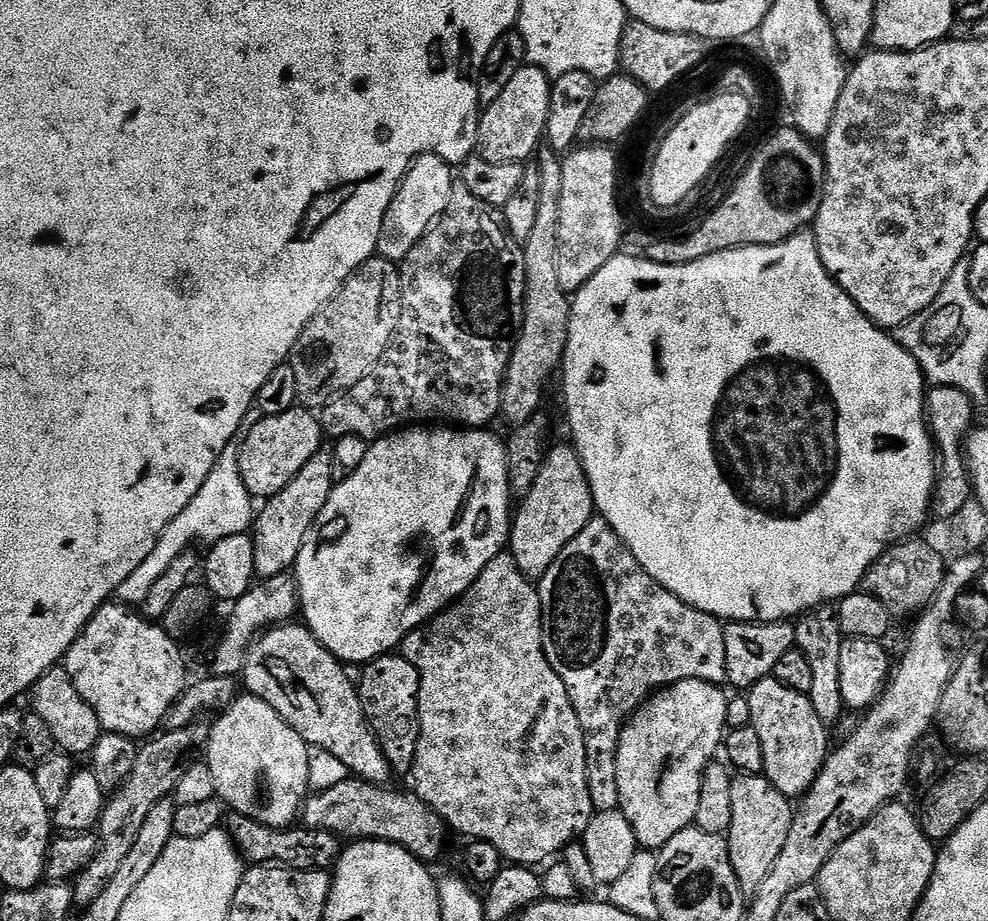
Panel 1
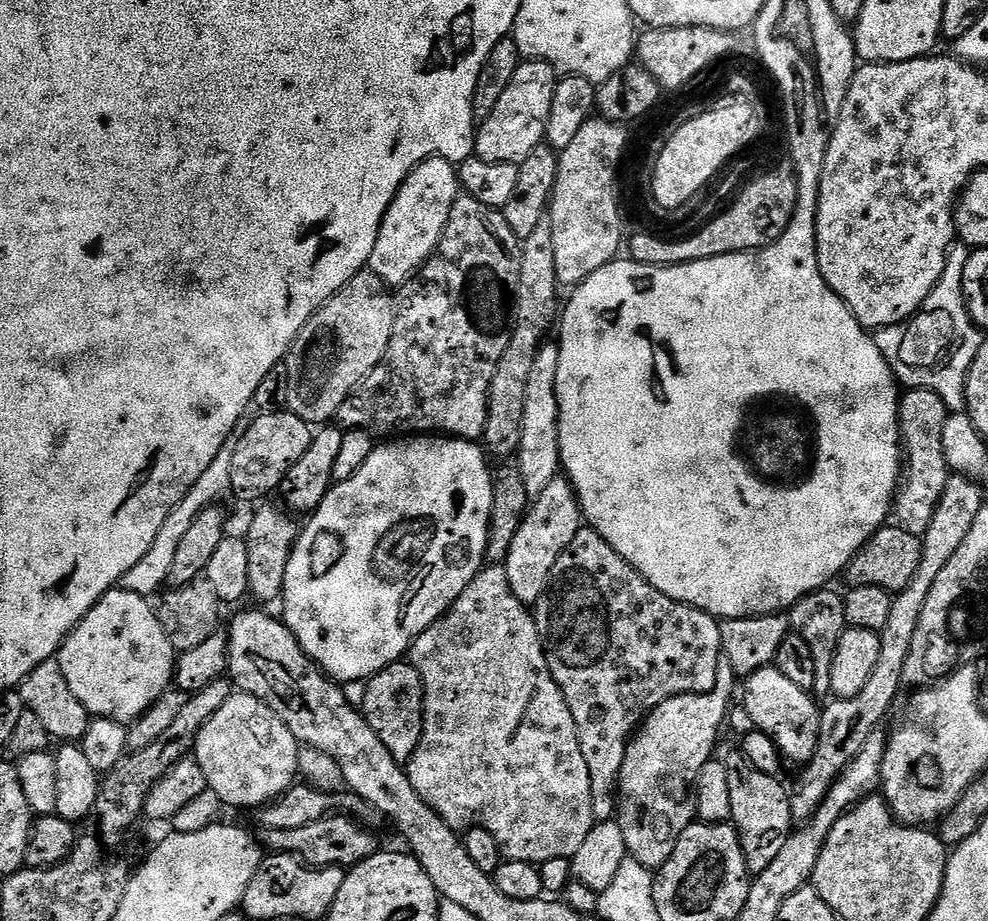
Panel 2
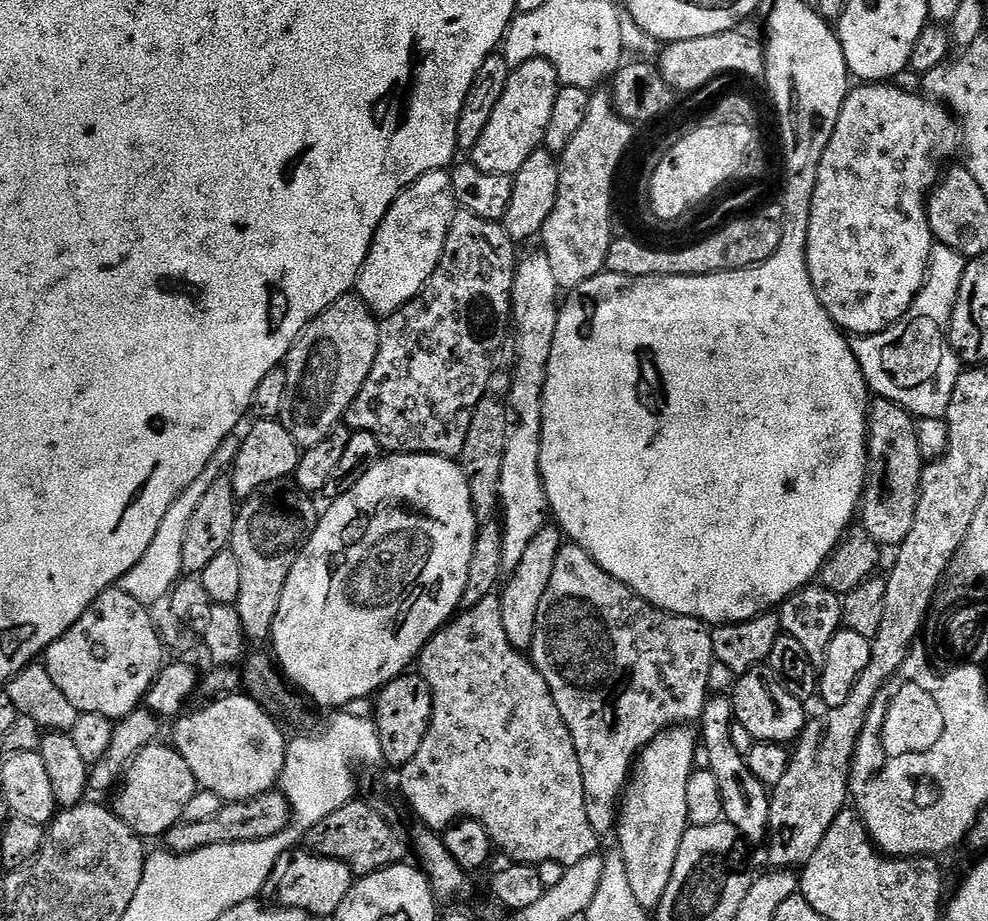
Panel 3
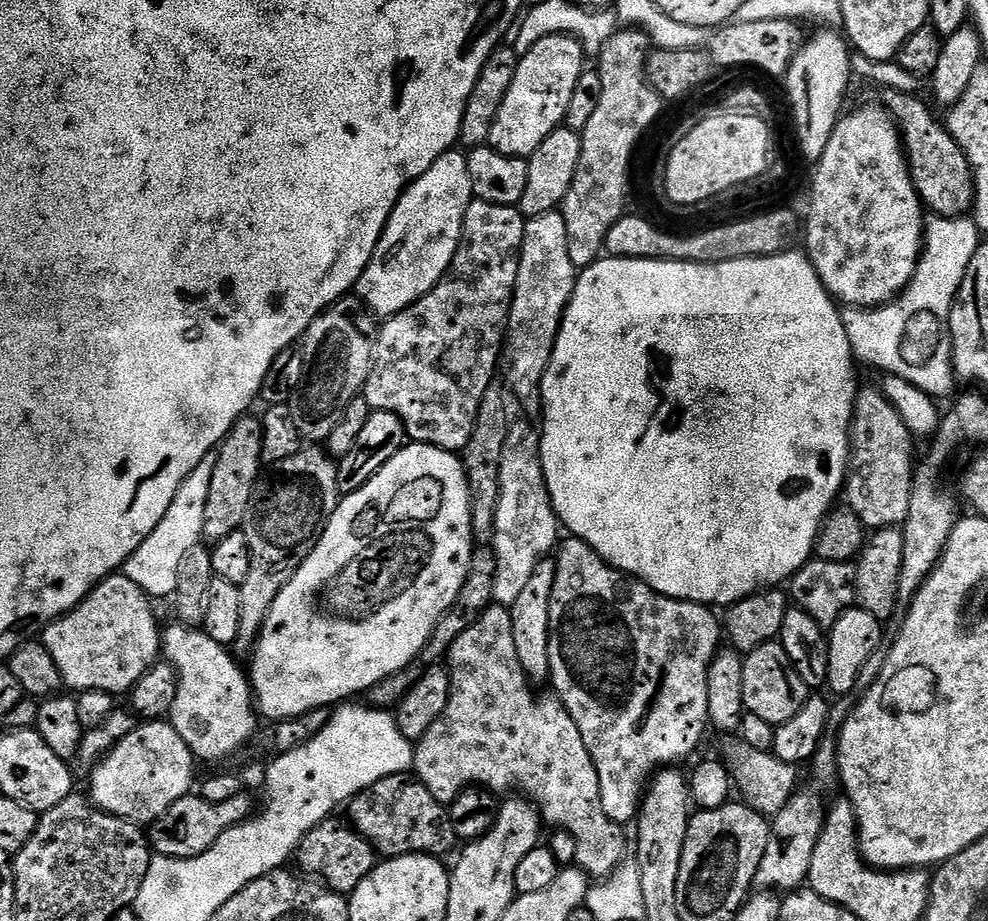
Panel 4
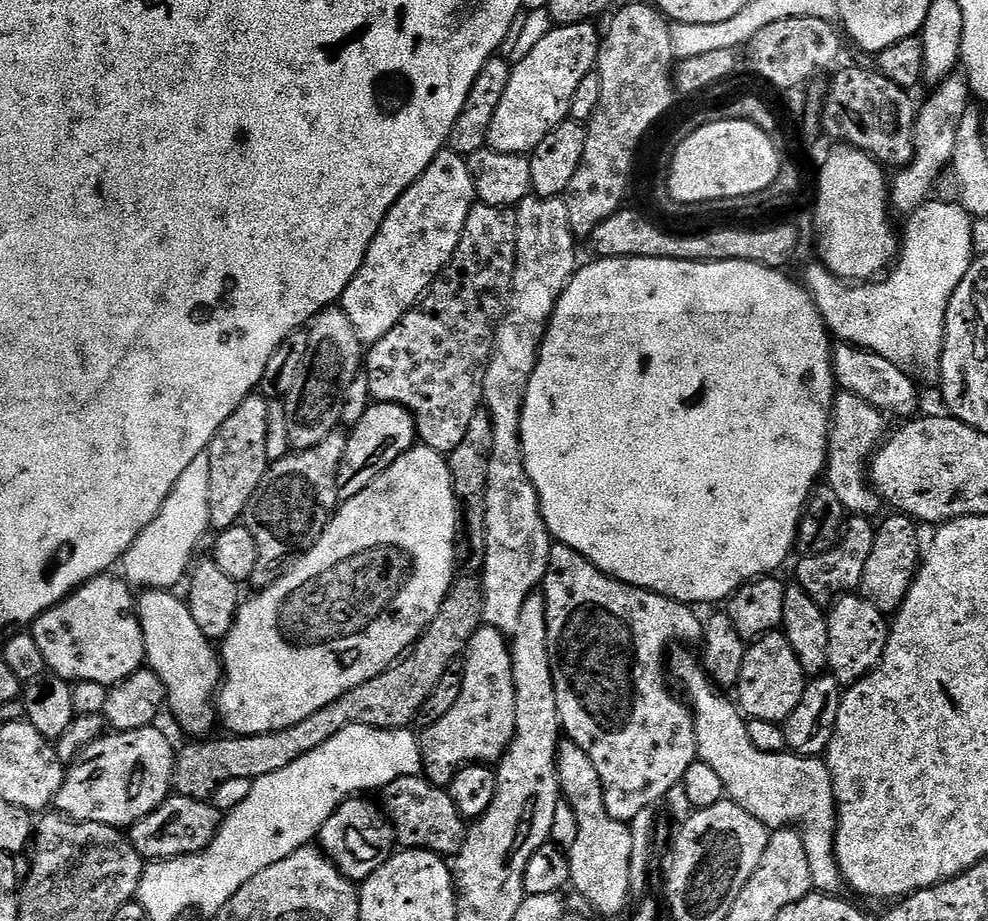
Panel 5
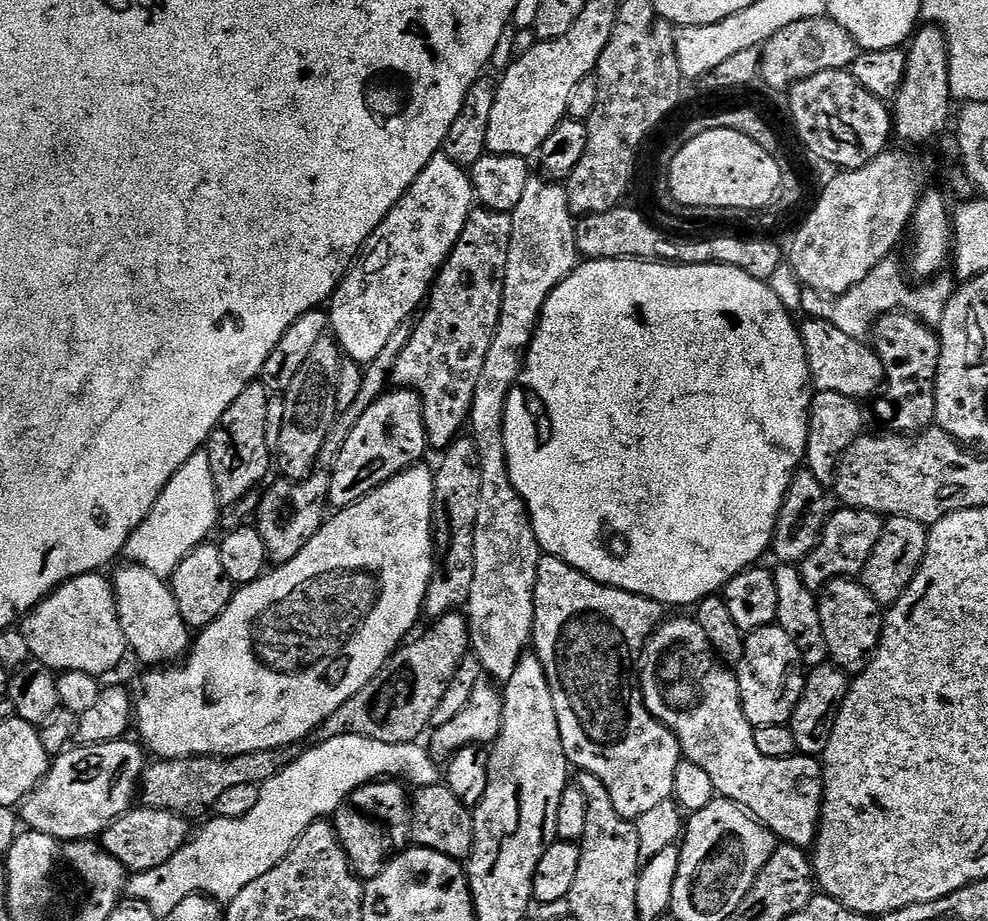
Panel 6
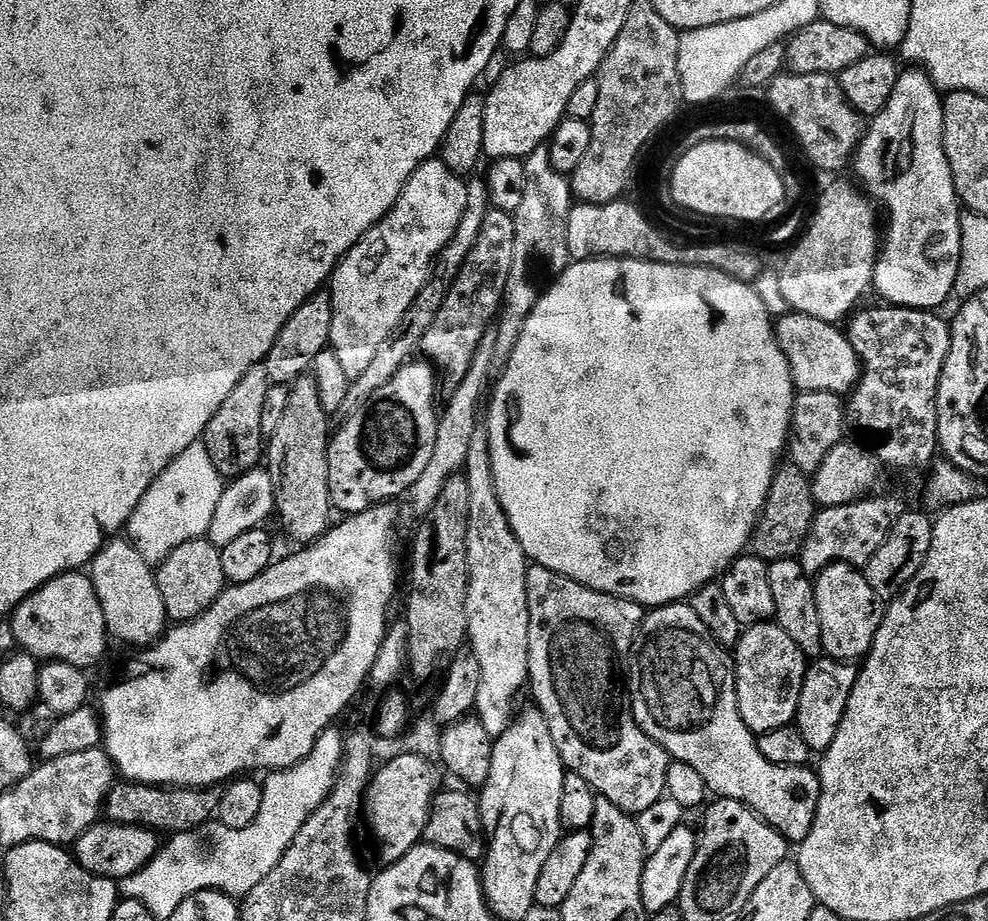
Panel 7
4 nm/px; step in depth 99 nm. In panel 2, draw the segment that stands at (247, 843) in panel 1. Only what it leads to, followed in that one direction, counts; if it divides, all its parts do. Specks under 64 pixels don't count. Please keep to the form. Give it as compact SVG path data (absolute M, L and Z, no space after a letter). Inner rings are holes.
M348 814L323 816L318 822L310 822L310 826L302 826L298 830L263 829L262 844L269 853L299 856L305 864L311 864L314 868L351 866L362 863L382 848L379 838L360 824L363 823L359 819Z

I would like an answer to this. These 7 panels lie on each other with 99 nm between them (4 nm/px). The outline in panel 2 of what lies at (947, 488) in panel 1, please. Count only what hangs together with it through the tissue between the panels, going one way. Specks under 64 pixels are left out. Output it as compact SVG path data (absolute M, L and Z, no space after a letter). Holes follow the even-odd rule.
M927 388L907 389L901 395L899 418L906 471L903 482L897 489L894 514L895 517L898 516L897 523L915 536L923 537L929 528L934 510L948 485L950 469L944 453L943 430L949 413L950 410L945 406L941 396ZM928 464L936 467L936 473L929 478L928 484L920 484L920 479L932 472Z

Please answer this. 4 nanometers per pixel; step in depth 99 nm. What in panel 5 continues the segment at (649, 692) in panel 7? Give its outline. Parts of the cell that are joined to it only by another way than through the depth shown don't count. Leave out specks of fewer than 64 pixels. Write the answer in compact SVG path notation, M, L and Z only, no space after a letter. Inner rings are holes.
M676 646L667 653L666 672L671 683L682 691L688 692L687 699L692 709L692 721L696 727L696 754L699 763L710 766L718 778L722 778L727 799L732 800L746 814L754 814L770 830L797 828L802 842L806 846L806 858L810 858L810 878L813 889L825 894L839 893L842 888L840 867L836 861L836 799L832 775L823 759L811 756L794 756L791 754L760 753L750 742L747 734L748 720L742 715L739 707L727 700L725 693L712 683L704 668L701 657L691 652L688 646Z

